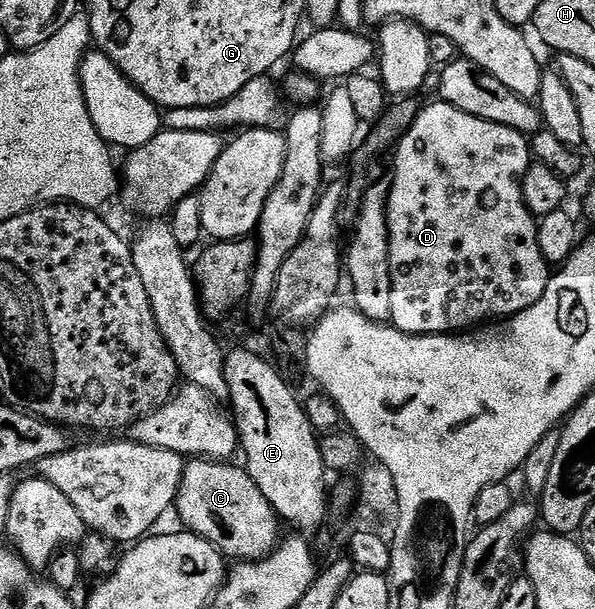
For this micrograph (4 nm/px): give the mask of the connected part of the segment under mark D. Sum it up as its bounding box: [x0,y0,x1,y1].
[387,100,549,334]

